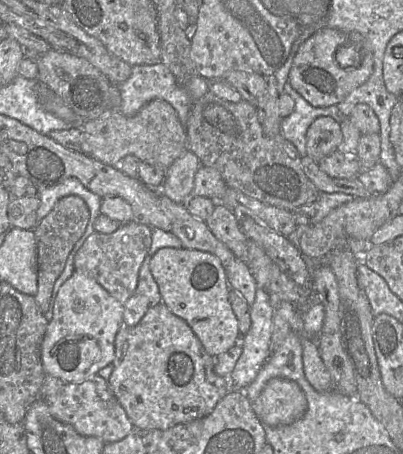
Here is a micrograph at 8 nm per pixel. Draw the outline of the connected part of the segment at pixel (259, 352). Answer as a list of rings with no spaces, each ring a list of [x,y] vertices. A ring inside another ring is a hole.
[[[257,288],[255,300],[249,307],[250,327],[247,333],[240,337],[237,345],[241,347],[241,355],[239,356],[235,367],[228,376],[230,390],[244,390],[256,377],[262,365],[270,356],[270,338],[272,332],[272,317],[274,312],[274,304],[266,290]]]

